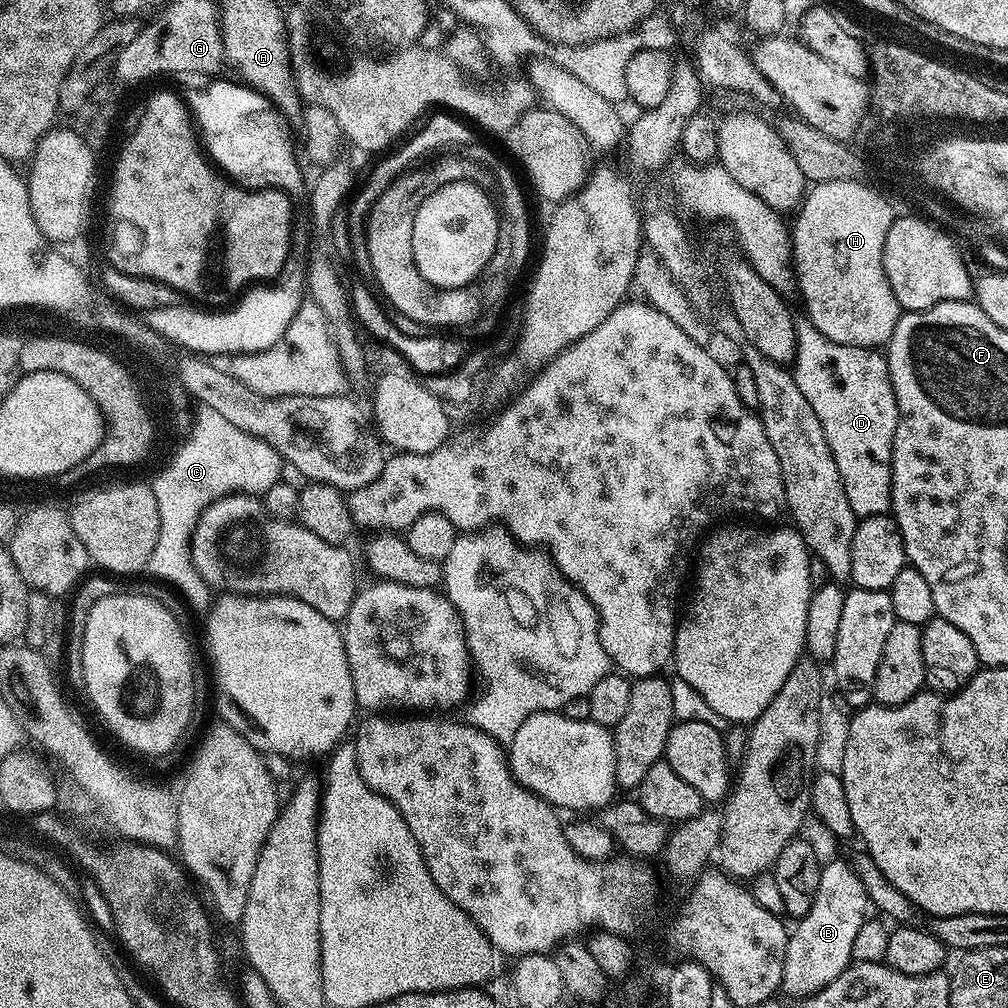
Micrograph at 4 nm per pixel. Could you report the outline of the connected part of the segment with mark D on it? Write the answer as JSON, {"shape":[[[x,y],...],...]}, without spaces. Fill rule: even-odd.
{"shape":[[[800,318],[796,320],[794,377],[803,397],[810,402],[822,424],[854,514],[858,518],[885,515],[892,507],[892,447],[900,417],[888,373],[887,355],[874,348],[842,346],[838,342],[830,342],[830,338],[823,336],[807,318]]]}

